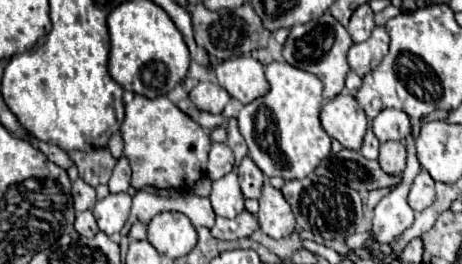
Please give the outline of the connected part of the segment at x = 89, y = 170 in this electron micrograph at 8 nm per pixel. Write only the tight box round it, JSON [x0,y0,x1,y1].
[72,151,116,187]

